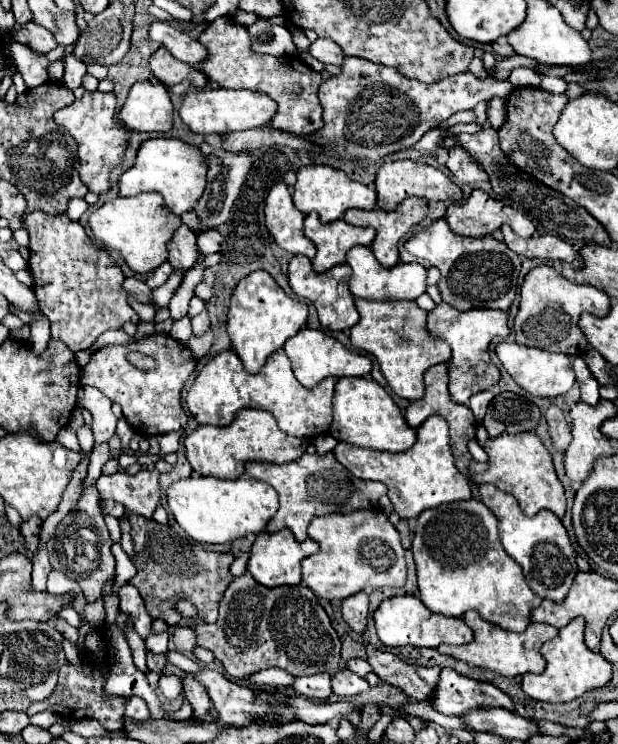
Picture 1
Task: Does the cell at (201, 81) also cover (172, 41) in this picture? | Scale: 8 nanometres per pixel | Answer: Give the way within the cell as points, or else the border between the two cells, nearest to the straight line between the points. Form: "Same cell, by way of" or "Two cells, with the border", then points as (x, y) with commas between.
Two cells, with the border (160, 46), (167, 49), (175, 59), (194, 68), (199, 67)

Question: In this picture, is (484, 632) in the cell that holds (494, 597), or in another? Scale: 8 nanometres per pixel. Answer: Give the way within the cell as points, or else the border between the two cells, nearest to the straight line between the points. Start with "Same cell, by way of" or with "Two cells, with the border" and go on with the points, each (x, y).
Two cells, with the border (463, 618), (467, 611), (477, 611), (485, 621), (498, 625), (507, 631), (517, 633), (525, 631), (532, 622)

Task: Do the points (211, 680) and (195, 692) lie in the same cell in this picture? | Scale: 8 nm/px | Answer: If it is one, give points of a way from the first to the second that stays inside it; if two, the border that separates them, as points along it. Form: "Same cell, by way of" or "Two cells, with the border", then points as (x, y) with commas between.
Two cells, with the border (194, 674), (195, 679), (207, 690), (213, 707)

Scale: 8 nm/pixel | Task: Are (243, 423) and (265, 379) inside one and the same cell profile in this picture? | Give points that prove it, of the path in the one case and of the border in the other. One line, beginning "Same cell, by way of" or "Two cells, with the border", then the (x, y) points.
Two cells, with the border (200, 424), (229, 426), (241, 409), (264, 409), (275, 417), (279, 427), (286, 434), (289, 434), (292, 438), (305, 440)

